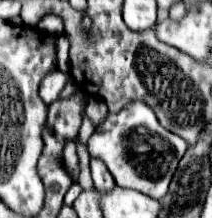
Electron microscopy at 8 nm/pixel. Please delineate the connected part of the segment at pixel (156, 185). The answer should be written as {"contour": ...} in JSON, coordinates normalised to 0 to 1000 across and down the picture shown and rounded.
{"contour":[[[627,463],[561,518],[514,518],[495,537],[495,555],[420,628],[410,683],[439,729],[476,729],[505,757],[561,858],[637,867],[722,913],[759,913],[788,885],[844,729],[882,693],[882,656],[844,619],[778,601],[684,463]]]}

